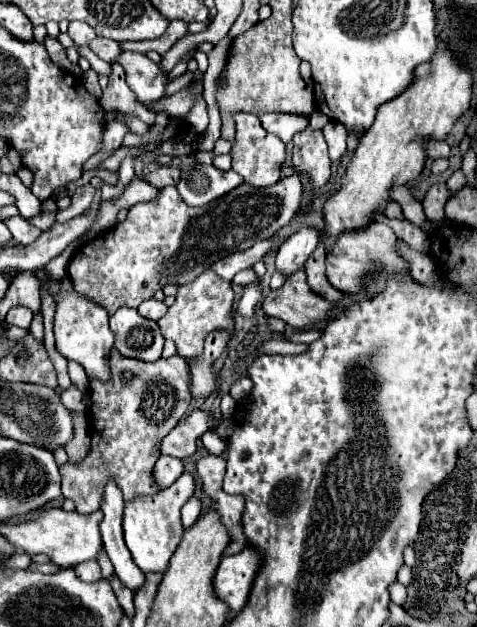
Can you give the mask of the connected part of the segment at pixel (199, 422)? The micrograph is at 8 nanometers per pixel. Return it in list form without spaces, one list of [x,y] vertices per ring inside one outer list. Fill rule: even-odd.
[[[194,410],[186,420],[182,420],[164,440],[162,440],[162,454],[174,456],[174,458],[188,458],[196,452],[198,436],[202,436],[206,430],[212,430],[214,422],[210,418],[210,412]]]

